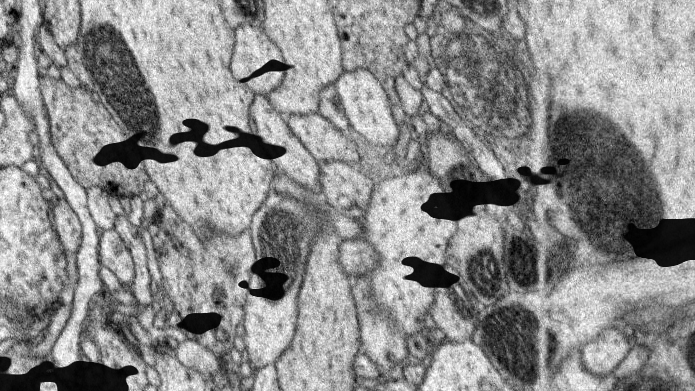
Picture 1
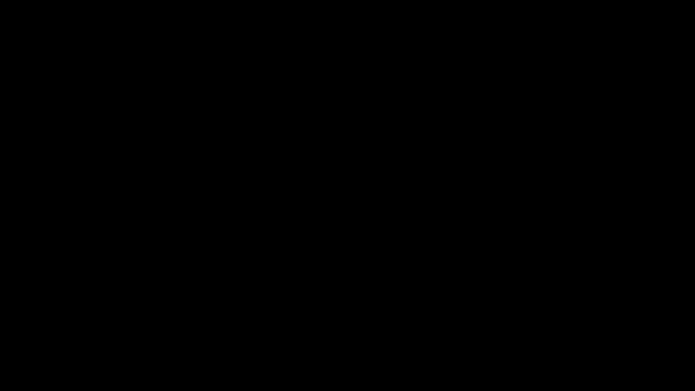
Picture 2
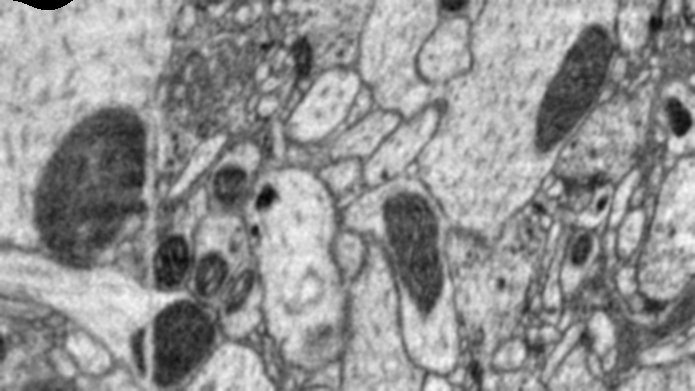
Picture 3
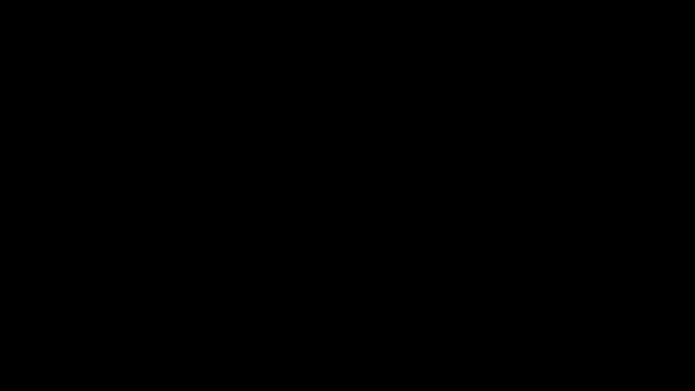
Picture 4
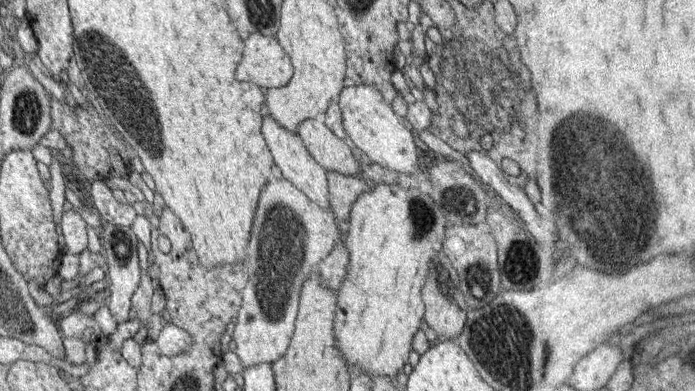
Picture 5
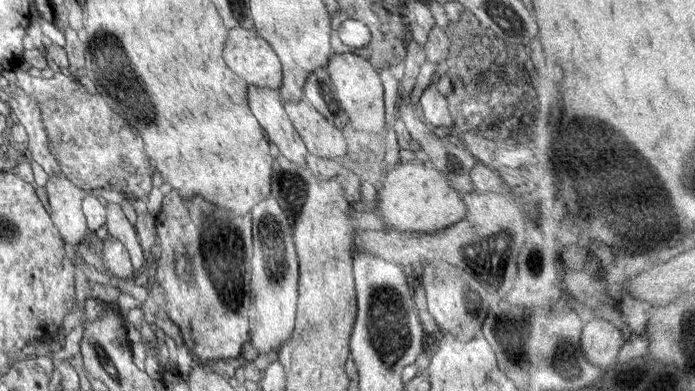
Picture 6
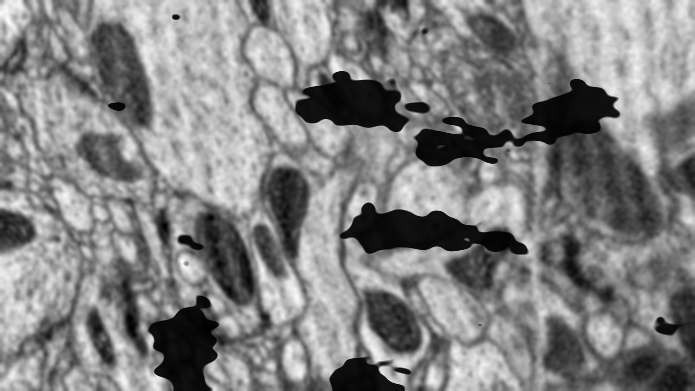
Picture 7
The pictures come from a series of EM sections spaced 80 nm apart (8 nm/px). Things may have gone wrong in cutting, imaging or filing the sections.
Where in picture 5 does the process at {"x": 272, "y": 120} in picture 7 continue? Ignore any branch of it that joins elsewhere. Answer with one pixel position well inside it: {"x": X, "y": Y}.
{"x": 287, "y": 148}

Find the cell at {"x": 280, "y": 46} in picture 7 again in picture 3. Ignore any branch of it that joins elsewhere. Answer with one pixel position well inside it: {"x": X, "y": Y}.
{"x": 445, "y": 54}

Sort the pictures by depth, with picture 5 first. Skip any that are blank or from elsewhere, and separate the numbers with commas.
5, 3, 1, 6, 7

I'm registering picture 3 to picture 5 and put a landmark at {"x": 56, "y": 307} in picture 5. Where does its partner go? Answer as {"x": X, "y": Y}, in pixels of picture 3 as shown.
{"x": 634, "y": 314}

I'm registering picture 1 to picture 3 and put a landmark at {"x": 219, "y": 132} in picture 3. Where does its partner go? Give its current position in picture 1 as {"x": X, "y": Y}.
{"x": 472, "y": 140}

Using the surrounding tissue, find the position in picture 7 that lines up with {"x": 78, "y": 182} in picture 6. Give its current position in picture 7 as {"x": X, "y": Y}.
{"x": 82, "y": 189}

